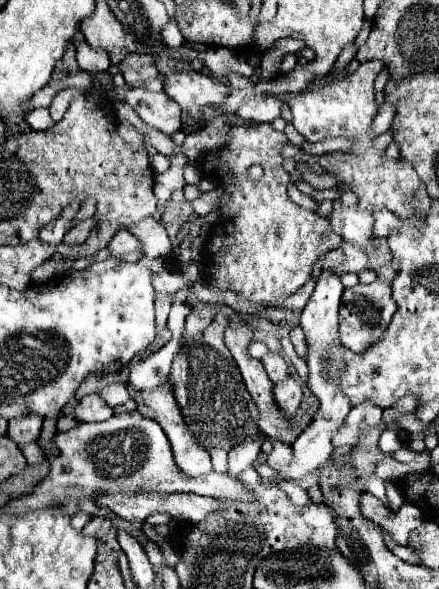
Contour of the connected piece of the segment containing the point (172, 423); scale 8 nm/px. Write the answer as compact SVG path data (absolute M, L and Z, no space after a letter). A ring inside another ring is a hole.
M169 378L165 382L161 382L157 388L151 390L141 390L139 396L135 398L137 402L137 410L145 416L145 418L155 418L155 422L159 422L159 426L163 428L163 432L167 434L173 454L175 454L175 462L177 466L189 474L189 476L201 476L211 472L211 458L207 454L207 450L203 446L199 446L199 442L195 442L195 436L191 434L191 430L187 430L187 424L183 422L183 416L179 414L179 406L175 406L175 396L171 394L171 382Z

